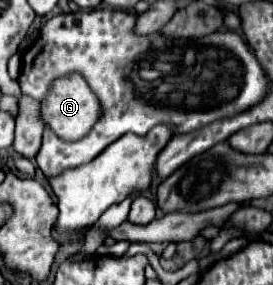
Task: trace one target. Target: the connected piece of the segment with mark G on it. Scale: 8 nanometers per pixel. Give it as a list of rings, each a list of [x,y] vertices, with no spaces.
[[[80,75],[56,79],[50,95],[42,101],[42,121],[50,125],[52,131],[56,131],[56,135],[60,135],[66,141],[76,141],[84,137],[84,133],[92,129],[92,123],[96,123],[98,117],[100,117],[100,103],[92,95],[92,91],[88,91],[88,83],[84,83]]]

